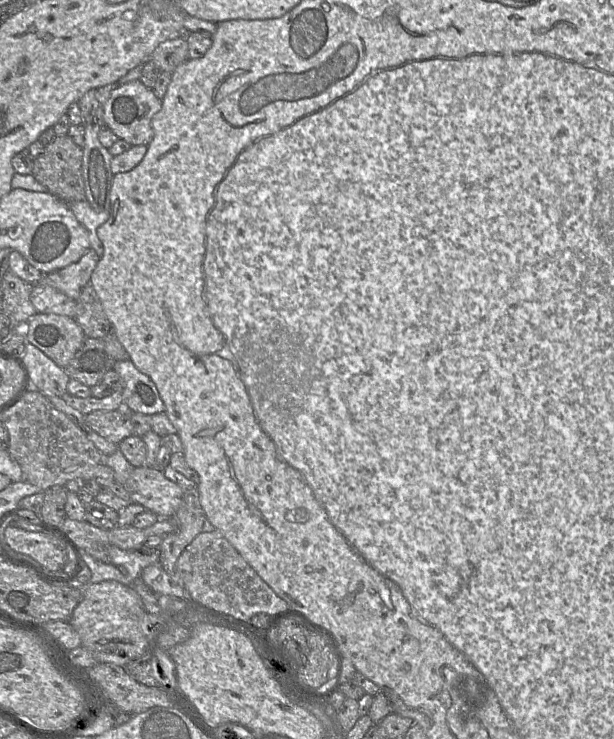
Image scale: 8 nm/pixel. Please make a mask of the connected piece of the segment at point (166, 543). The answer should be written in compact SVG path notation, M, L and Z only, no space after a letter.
M166 467L164 475L183 490L181 505L172 516L175 531L168 534L160 546L160 564L169 573L175 573L176 562L184 549L202 532L206 514L200 503L198 485L177 472Z

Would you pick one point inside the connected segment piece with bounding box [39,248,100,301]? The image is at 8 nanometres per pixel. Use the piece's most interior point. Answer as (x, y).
(70, 280)

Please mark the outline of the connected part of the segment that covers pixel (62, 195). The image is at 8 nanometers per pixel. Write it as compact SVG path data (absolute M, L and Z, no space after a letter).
M68 135L56 136L34 160L32 175L61 201L84 201L83 155L83 148Z

